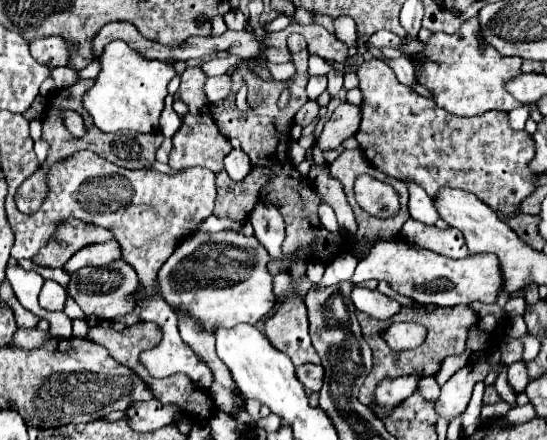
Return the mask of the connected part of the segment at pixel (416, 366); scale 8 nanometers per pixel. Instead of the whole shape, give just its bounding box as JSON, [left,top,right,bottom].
[356,304,478,406]

